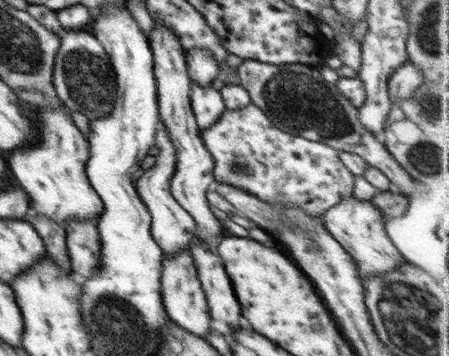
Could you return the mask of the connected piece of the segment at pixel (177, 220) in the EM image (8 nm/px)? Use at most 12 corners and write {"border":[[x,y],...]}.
{"border":[[159,121],[153,167],[136,181],[165,256],[190,247],[198,225],[171,193],[176,149]]}

